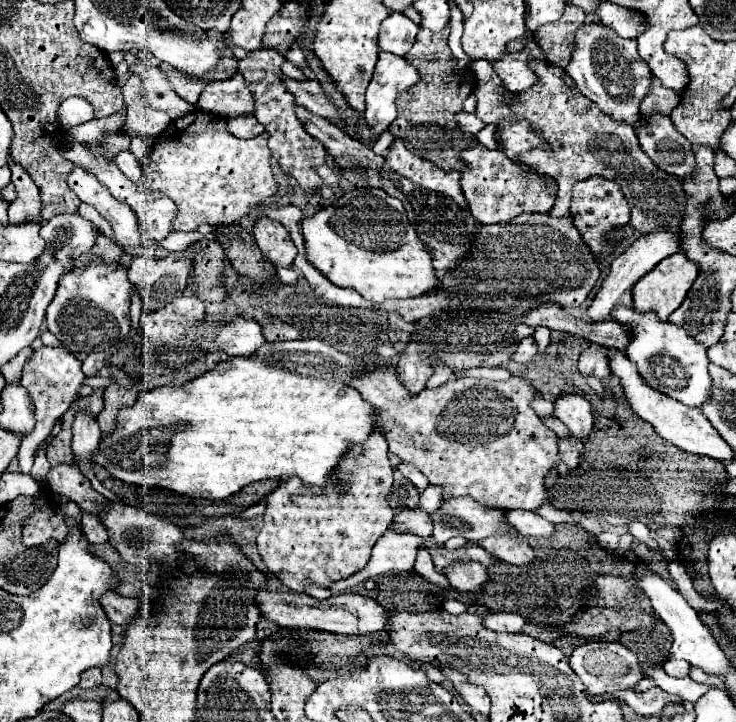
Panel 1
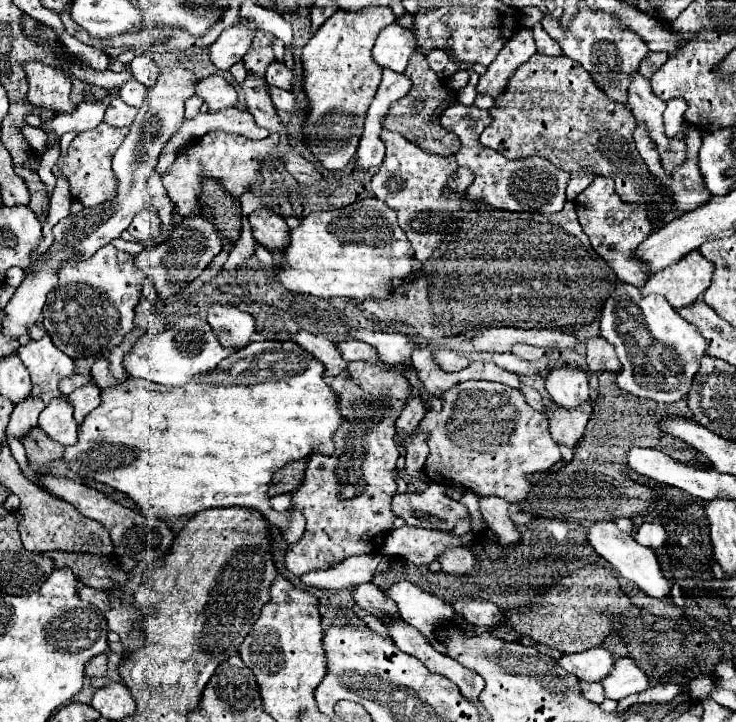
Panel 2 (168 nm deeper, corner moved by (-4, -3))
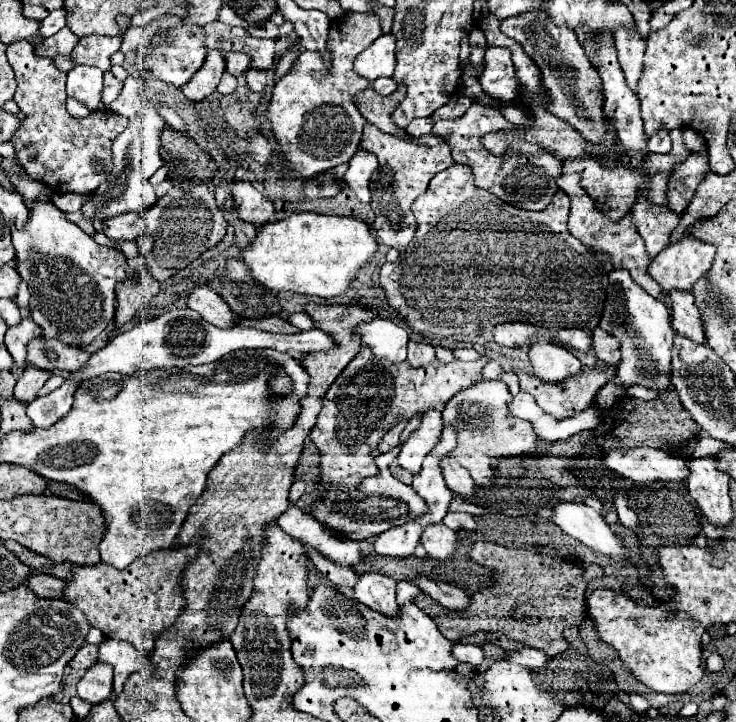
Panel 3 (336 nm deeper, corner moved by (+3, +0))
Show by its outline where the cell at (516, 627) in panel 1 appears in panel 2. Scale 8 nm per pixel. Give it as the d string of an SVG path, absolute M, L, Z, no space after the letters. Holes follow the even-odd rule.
M458 597L452 603L454 611L458 615L462 615L468 623L472 625L484 625L484 627L492 627L498 625L502 619L502 613L498 611L498 607L490 601L484 599L470 599L470 597Z

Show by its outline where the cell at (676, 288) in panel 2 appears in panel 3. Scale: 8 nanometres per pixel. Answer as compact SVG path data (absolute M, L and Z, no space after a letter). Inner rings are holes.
M685 236L661 250L651 260L647 272L665 294L671 290L691 290L693 284L709 272L713 256L715 248L711 244L705 244L695 236Z

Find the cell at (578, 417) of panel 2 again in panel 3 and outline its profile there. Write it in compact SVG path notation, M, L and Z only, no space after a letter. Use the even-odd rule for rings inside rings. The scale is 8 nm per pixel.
M607 364L601 366L595 366L595 368L589 368L589 370L583 370L579 376L575 376L575 380L563 380L563 384L543 384L543 380L531 376L531 374L525 374L523 370L517 372L519 376L519 384L521 384L521 390L525 390L527 394L531 394L537 402L537 406L547 412L549 416L557 418L557 420L563 420L563 418L569 418L577 412L583 412L585 408L589 408L589 404L593 402L595 394L599 392L599 388L603 388L603 384L607 380L613 378L613 368L609 368Z

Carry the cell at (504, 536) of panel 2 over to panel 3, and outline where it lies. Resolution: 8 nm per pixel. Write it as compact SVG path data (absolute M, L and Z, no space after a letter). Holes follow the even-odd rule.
M443 460L439 462L441 464L441 470L443 470L443 478L447 482L447 486L455 492L455 494L461 494L461 496L475 496L477 494L477 484L473 482L473 478L469 476L469 472L455 464L455 460Z

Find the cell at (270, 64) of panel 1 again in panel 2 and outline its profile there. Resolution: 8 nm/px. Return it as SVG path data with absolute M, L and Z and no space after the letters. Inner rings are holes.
M248 75L242 83L242 91L246 97L246 107L252 113L258 127L264 127L268 131L280 129L280 117L272 105L268 85L264 77L252 77Z

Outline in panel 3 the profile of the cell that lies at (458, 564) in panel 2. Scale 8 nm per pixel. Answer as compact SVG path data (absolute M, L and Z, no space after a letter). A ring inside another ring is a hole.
M431 524L423 532L421 540L427 556L433 560L447 560L457 550L457 534L445 524Z

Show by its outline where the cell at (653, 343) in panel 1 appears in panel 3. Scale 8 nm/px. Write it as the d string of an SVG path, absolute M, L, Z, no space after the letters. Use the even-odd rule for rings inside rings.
M611 270L609 272L609 288L603 316L597 324L611 336L615 336L621 344L621 362L617 364L617 374L613 382L621 388L645 386L655 392L665 392L671 386L671 354L675 330L671 326L671 314L667 306L653 296L649 296L643 288L639 288L627 270Z

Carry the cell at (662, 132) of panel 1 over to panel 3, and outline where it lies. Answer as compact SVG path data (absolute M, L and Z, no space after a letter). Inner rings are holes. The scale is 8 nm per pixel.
M631 26L631 34L627 28L615 30L615 48L619 54L619 64L625 72L627 86L637 92L637 82L643 70L643 54L645 54L645 40L637 34L635 26Z

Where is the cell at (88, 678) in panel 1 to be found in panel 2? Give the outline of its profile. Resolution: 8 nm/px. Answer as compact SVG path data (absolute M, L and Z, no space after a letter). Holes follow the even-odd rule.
M96 655L94 659L90 659L90 663L86 663L84 669L86 677L104 677L106 675L106 655Z

